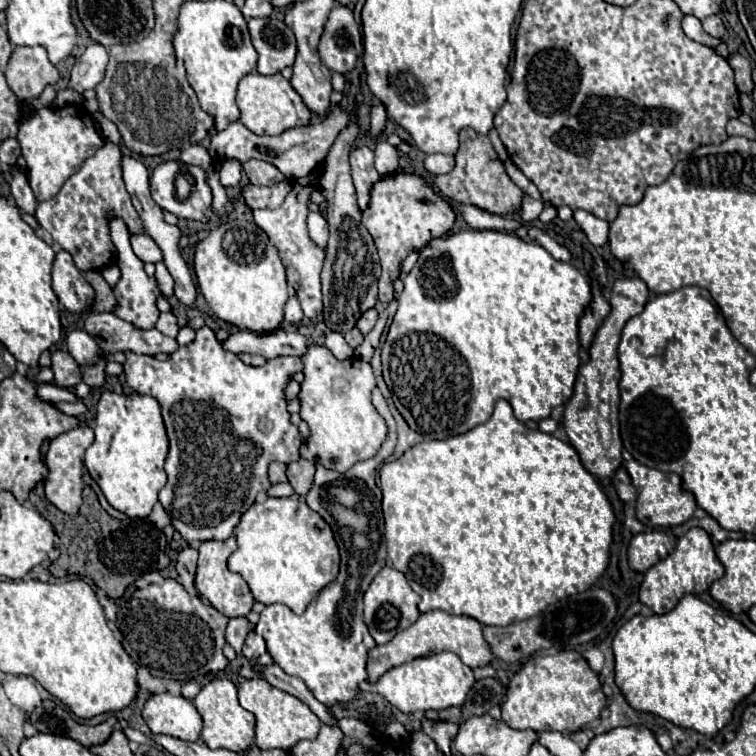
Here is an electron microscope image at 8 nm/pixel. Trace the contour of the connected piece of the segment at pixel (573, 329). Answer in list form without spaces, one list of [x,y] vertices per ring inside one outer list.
[[[474,229],[452,233],[450,239],[446,239],[446,241],[432,239],[426,245],[426,249],[420,253],[416,267],[404,279],[404,291],[398,297],[400,305],[398,305],[398,311],[390,325],[388,337],[382,345],[384,381],[392,393],[392,401],[396,405],[396,409],[406,419],[410,429],[414,429],[416,433],[430,437],[430,439],[448,439],[454,435],[462,435],[462,433],[470,431],[472,427],[488,421],[494,411],[494,403],[500,397],[512,405],[518,421],[530,421],[530,419],[542,421],[542,419],[550,417],[554,407],[564,405],[572,397],[576,373],[580,367],[578,319],[584,313],[584,307],[590,303],[590,297],[592,297],[590,283],[582,277],[582,273],[578,273],[570,263],[556,261],[538,243],[526,243],[526,241],[522,241],[510,233],[502,233],[502,231],[474,231]]]

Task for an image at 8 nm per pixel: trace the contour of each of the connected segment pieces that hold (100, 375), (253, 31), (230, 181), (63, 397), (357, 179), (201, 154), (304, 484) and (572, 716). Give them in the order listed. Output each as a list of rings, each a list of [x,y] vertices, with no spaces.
[[[102,357],[102,361],[100,361],[98,365],[84,367],[84,371],[82,371],[82,375],[84,375],[84,383],[88,383],[92,389],[100,387],[100,385],[104,383],[104,379],[106,379],[106,375],[104,375],[104,365],[106,365],[106,359]]]
[[[254,17],[248,21],[252,45],[258,51],[258,73],[272,75],[294,63],[296,41],[286,23],[274,17]]]
[[[228,159],[228,161],[222,161],[220,163],[220,183],[224,187],[234,187],[238,185],[240,181],[240,175],[242,175],[242,165],[234,159]]]
[[[42,383],[38,387],[38,395],[50,403],[76,403],[78,401],[78,395],[74,391],[58,387],[58,385],[48,385],[48,383]]]
[[[356,147],[350,153],[350,165],[352,165],[352,179],[358,195],[358,205],[366,209],[370,201],[370,189],[380,179],[380,173],[374,167],[374,153],[368,147]]]
[[[190,145],[186,149],[180,151],[180,163],[186,163],[186,165],[196,165],[196,167],[202,167],[202,169],[208,169],[208,163],[210,163],[210,155],[208,151],[202,147],[202,145]]]
[[[298,459],[294,463],[288,463],[288,469],[286,469],[286,475],[288,475],[288,481],[292,485],[292,489],[304,497],[310,487],[312,487],[312,479],[314,479],[314,463],[306,461],[306,459]]]
[[[560,649],[557,652],[536,655],[510,679],[506,689],[506,701],[500,705],[502,721],[512,729],[532,729],[532,731],[560,731],[572,733],[582,725],[600,717],[600,711],[606,707],[606,697],[602,693],[602,683],[594,671],[590,671],[584,657],[575,650]]]

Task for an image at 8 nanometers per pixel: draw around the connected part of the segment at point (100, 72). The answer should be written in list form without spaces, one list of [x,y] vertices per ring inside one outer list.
[[[92,43],[84,51],[84,55],[76,61],[76,65],[72,67],[70,87],[76,89],[80,95],[84,93],[84,89],[96,87],[104,79],[106,63],[108,63],[106,49],[102,45],[98,45],[98,43]]]

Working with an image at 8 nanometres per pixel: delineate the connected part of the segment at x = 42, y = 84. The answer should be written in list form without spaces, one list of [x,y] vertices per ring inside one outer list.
[[[16,47],[12,57],[10,57],[10,63],[4,71],[6,75],[6,83],[8,87],[12,89],[12,93],[20,99],[20,101],[28,101],[28,99],[36,99],[42,95],[42,91],[48,87],[48,85],[56,85],[58,81],[58,69],[50,63],[48,55],[46,55],[46,49],[44,47]]]

